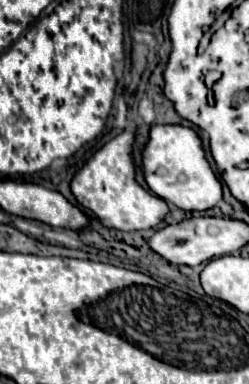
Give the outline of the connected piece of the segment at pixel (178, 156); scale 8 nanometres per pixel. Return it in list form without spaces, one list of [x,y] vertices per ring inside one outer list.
[[[152,126],[148,146],[142,154],[142,162],[150,190],[182,210],[210,210],[222,200],[222,184],[206,160],[202,140],[198,132],[188,126]]]

